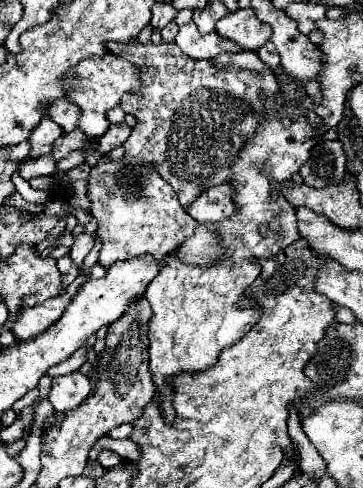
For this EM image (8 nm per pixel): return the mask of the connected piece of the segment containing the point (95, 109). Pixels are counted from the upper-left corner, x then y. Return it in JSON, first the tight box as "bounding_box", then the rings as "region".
{"bounding_box":[62,52,140,138],"region":[[[108,52],[106,56],[82,60],[80,64],[76,64],[76,68],[72,68],[72,72],[68,72],[68,76],[62,78],[62,88],[66,92],[64,98],[82,110],[80,120],[78,120],[78,128],[88,138],[100,138],[108,130],[106,112],[120,104],[122,94],[140,90],[140,80],[136,74],[138,74],[138,68],[132,62]]]}

